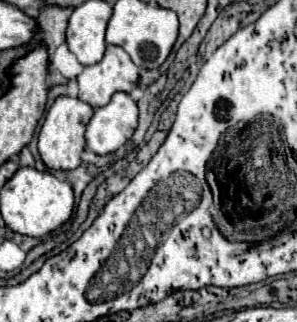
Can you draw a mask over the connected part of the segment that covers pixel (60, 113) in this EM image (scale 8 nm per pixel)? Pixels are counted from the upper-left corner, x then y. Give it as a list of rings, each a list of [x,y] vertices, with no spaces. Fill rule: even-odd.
[[[58,97],[52,103],[38,135],[38,153],[48,169],[68,171],[80,165],[80,155],[84,151],[84,131],[92,113],[94,109],[88,103],[80,99],[72,99],[72,97]]]

